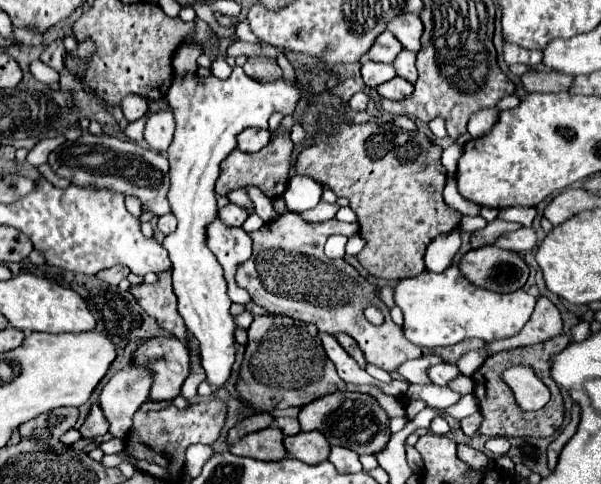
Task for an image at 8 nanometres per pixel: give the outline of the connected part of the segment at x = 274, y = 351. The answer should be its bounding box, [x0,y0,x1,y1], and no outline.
[236,315,406,417]

